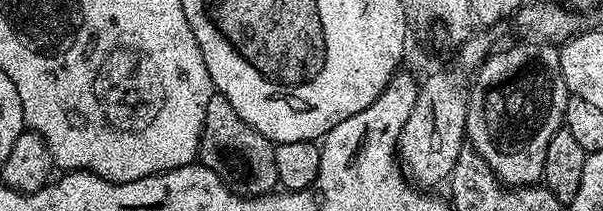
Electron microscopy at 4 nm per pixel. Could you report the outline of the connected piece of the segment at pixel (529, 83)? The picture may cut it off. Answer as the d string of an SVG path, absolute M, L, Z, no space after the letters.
M531 39L523 43L489 53L471 78L468 95L467 144L509 187L535 185L543 178L546 147L563 126L570 96L562 79L559 48Z

